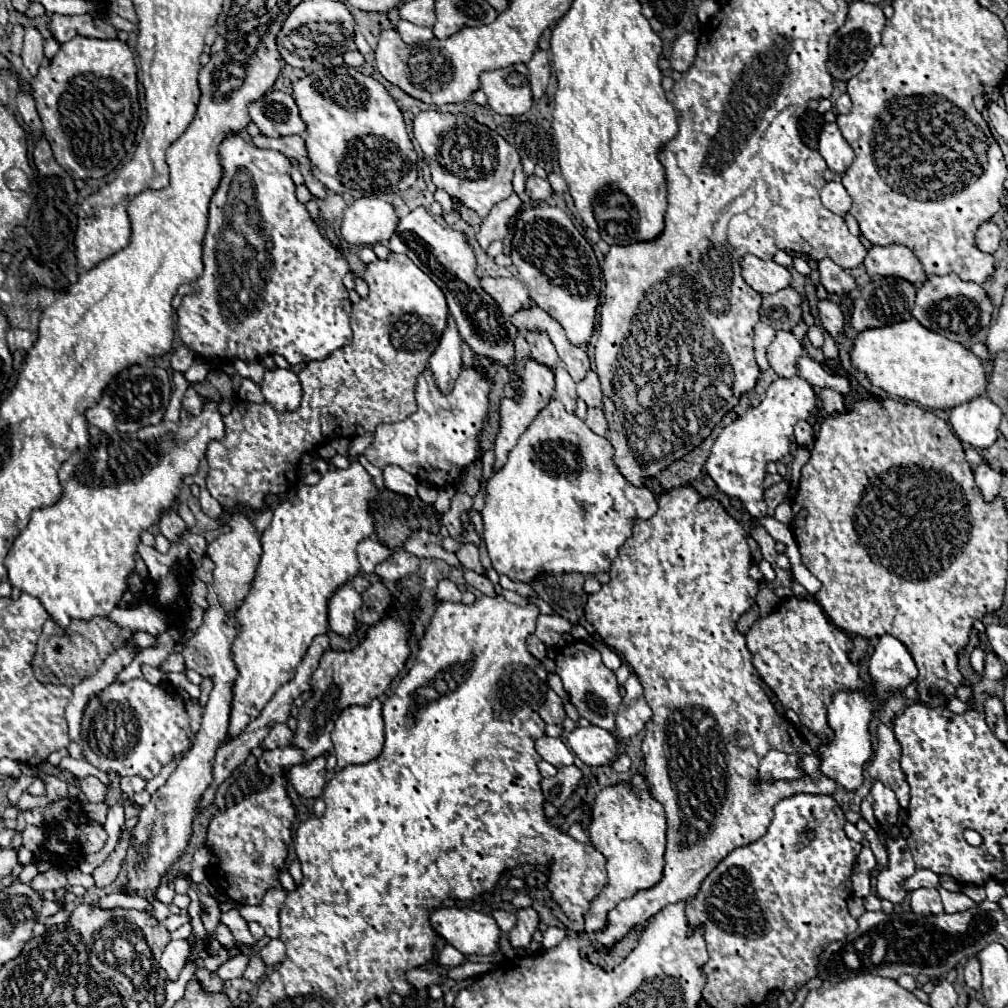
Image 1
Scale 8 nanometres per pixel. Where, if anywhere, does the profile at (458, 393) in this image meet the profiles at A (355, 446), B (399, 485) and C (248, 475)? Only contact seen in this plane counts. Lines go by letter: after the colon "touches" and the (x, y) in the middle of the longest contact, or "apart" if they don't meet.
A: touches (369, 444)
B: touches (404, 470)
C: touches (412, 413)

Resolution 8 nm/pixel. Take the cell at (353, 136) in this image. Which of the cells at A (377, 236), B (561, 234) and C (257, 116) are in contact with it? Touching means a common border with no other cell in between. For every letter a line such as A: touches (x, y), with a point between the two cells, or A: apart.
A: touches (371, 196)
B: apart
C: touches (299, 114)

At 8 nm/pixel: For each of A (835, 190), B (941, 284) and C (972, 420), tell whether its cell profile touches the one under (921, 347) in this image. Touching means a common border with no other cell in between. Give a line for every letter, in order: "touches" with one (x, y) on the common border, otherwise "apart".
A: apart
B: touches (937, 332)
C: touches (966, 401)

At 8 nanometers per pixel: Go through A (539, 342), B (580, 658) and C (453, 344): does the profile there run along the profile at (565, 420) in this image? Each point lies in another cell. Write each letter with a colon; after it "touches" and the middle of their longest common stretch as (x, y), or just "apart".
A: apart
B: apart
C: apart

